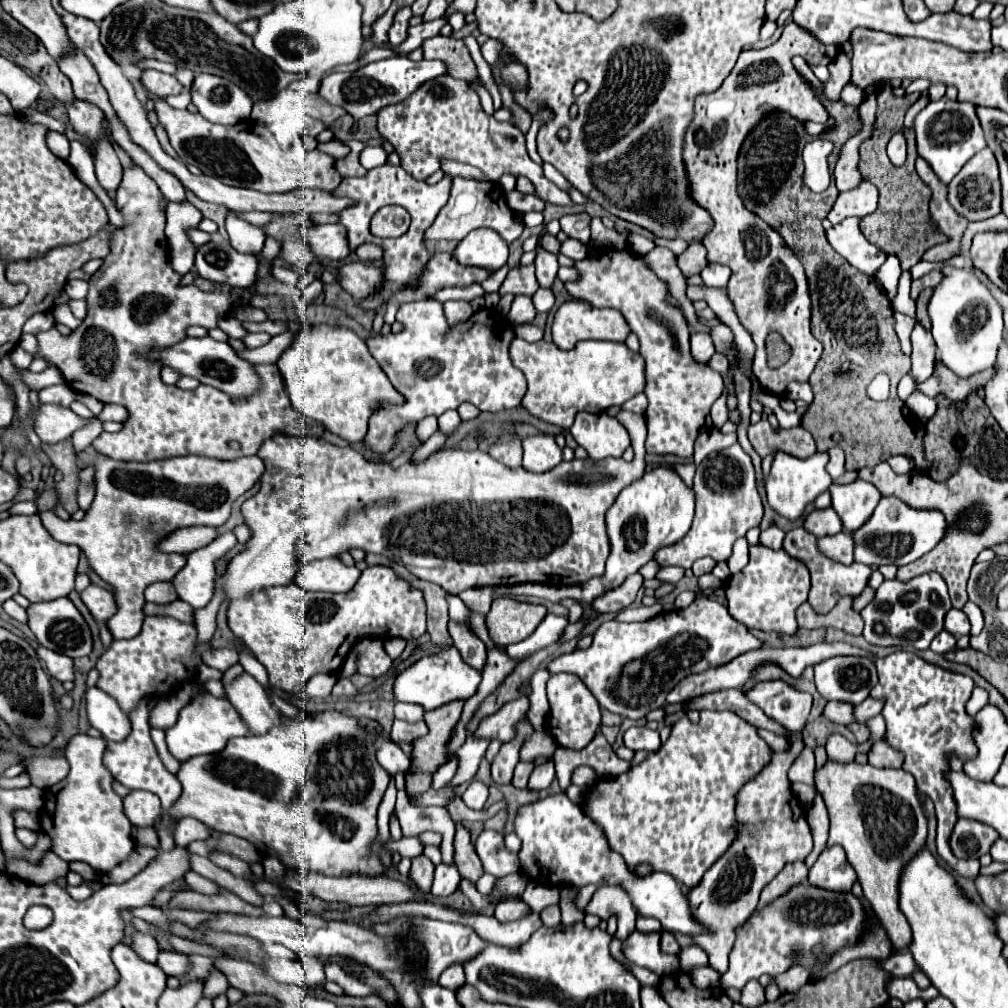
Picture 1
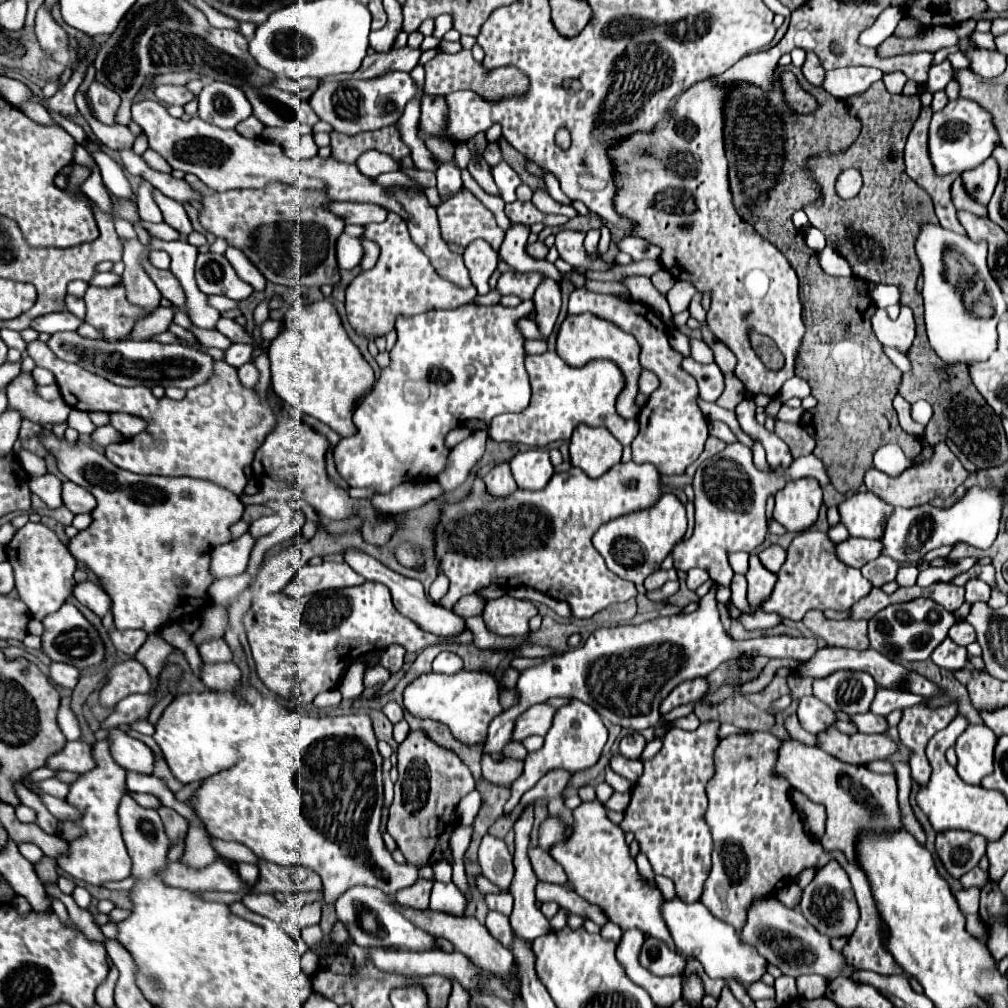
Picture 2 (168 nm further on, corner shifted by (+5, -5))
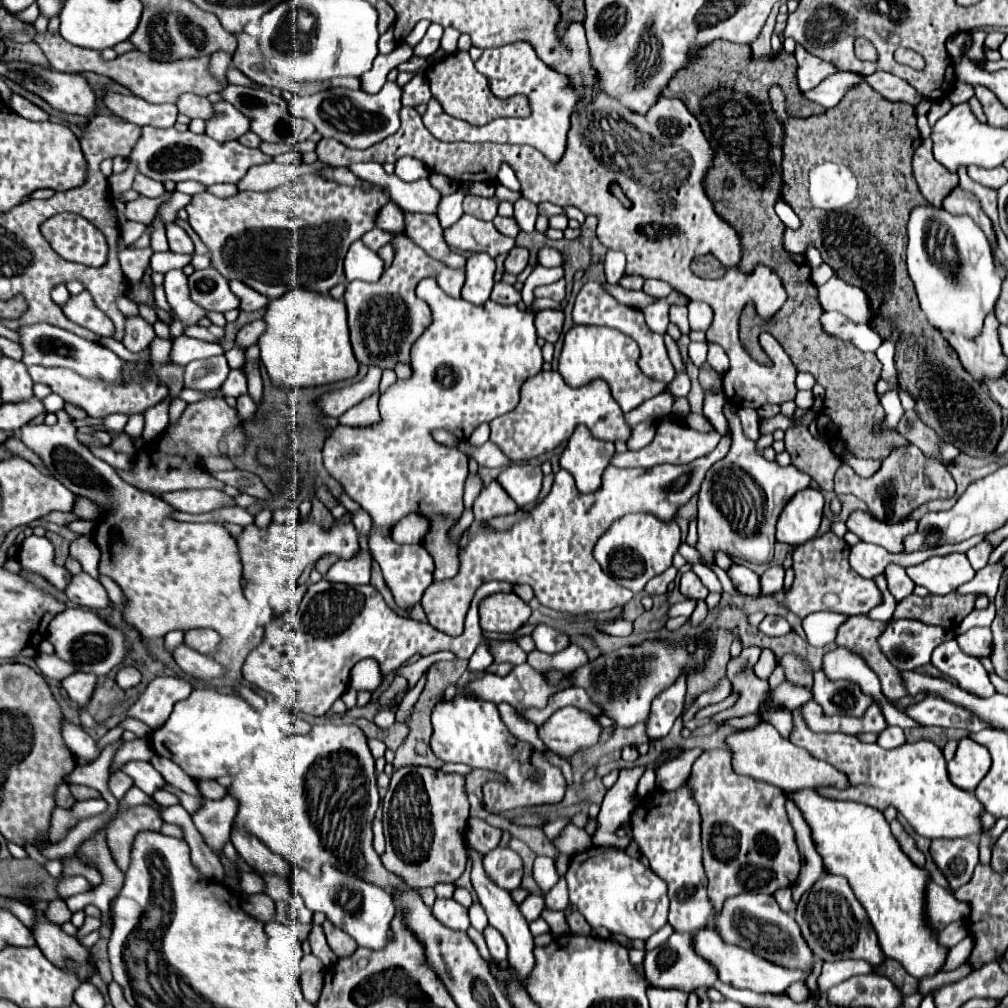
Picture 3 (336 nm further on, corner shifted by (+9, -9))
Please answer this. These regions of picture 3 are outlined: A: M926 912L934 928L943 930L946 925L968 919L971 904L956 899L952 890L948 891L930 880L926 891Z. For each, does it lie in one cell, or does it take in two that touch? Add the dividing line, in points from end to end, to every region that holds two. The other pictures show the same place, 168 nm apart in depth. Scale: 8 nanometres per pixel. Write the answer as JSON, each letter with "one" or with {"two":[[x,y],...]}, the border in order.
{"A":"one"}

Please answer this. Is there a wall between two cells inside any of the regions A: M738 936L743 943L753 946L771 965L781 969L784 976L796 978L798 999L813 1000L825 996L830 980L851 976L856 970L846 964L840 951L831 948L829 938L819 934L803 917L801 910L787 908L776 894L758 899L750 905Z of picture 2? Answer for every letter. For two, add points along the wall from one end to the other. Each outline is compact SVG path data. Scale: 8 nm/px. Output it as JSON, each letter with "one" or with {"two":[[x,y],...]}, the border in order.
{"A":{"two":[[796,978],[801,974],[813,973],[821,974],[829,980]]}}

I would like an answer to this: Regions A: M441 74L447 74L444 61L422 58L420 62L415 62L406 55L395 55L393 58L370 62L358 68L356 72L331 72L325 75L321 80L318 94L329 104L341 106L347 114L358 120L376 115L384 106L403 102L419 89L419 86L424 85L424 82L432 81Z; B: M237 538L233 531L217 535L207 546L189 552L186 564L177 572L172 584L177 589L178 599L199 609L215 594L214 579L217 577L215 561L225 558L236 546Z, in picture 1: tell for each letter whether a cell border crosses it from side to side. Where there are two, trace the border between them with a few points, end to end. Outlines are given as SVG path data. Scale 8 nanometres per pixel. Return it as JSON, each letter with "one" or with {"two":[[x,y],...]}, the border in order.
{"A":"one","B":"one"}

